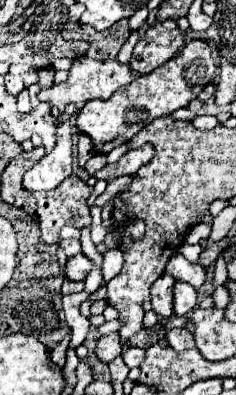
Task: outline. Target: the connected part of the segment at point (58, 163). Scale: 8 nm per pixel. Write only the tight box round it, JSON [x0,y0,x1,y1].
[23,120,72,191]

